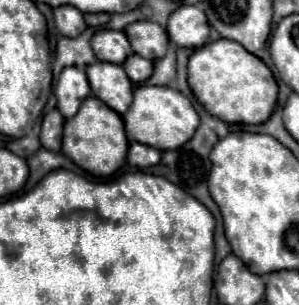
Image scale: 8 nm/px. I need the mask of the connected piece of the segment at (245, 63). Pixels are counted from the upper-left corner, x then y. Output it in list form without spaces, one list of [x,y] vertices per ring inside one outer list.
[[[219,38],[195,50],[189,58],[187,74],[197,102],[227,124],[259,124],[265,122],[275,108],[277,82],[271,70],[255,54],[243,50],[239,42]]]

